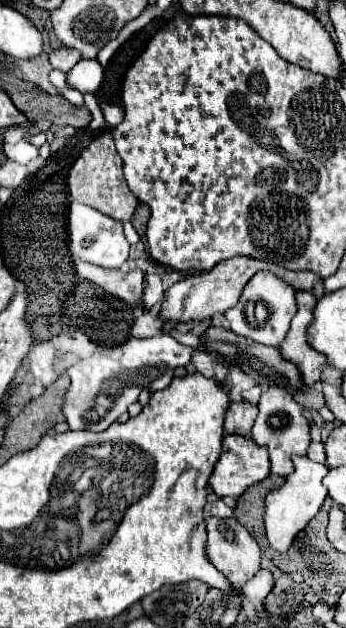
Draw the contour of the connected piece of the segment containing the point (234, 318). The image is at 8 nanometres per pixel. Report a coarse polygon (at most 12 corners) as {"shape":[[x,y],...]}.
{"shape":[[259,271],[227,327],[279,347],[297,311],[297,289]]}

